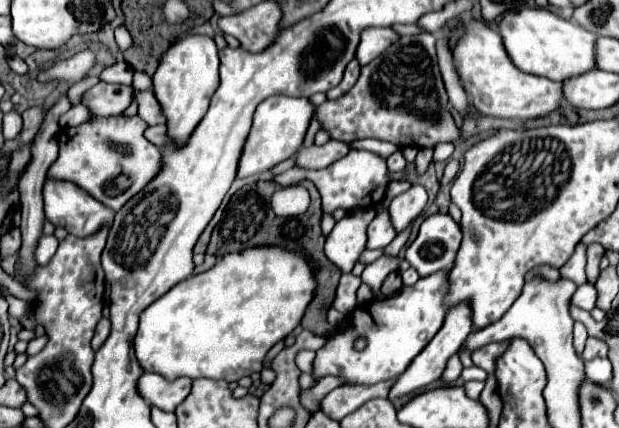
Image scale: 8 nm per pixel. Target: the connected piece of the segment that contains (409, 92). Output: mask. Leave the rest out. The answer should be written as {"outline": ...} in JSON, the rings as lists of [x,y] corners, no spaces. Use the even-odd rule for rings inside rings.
{"outline":[[[428,32],[402,36],[382,56],[362,66],[360,78],[350,92],[336,100],[326,100],[316,108],[320,128],[330,134],[330,140],[340,142],[376,138],[400,148],[434,148],[440,142],[458,142],[462,132],[452,114],[442,106],[446,88],[438,70],[434,44],[436,38]]]}

